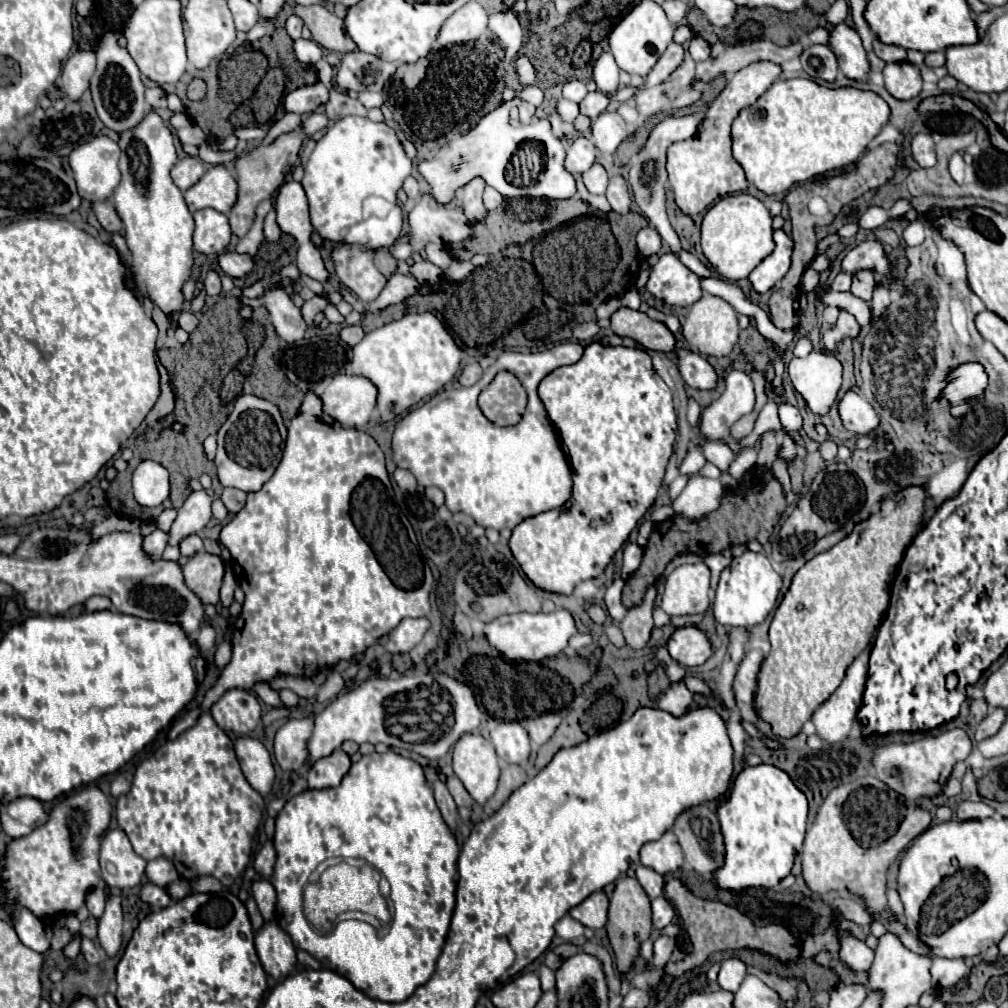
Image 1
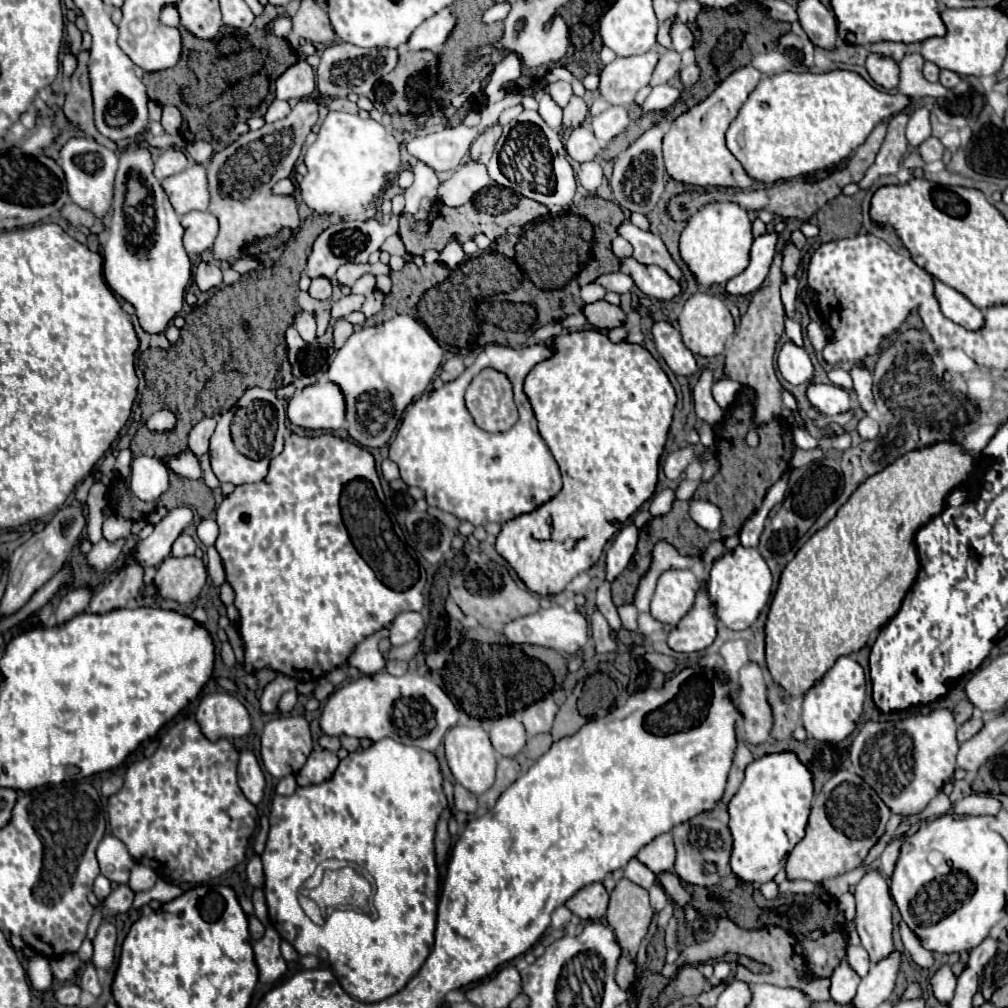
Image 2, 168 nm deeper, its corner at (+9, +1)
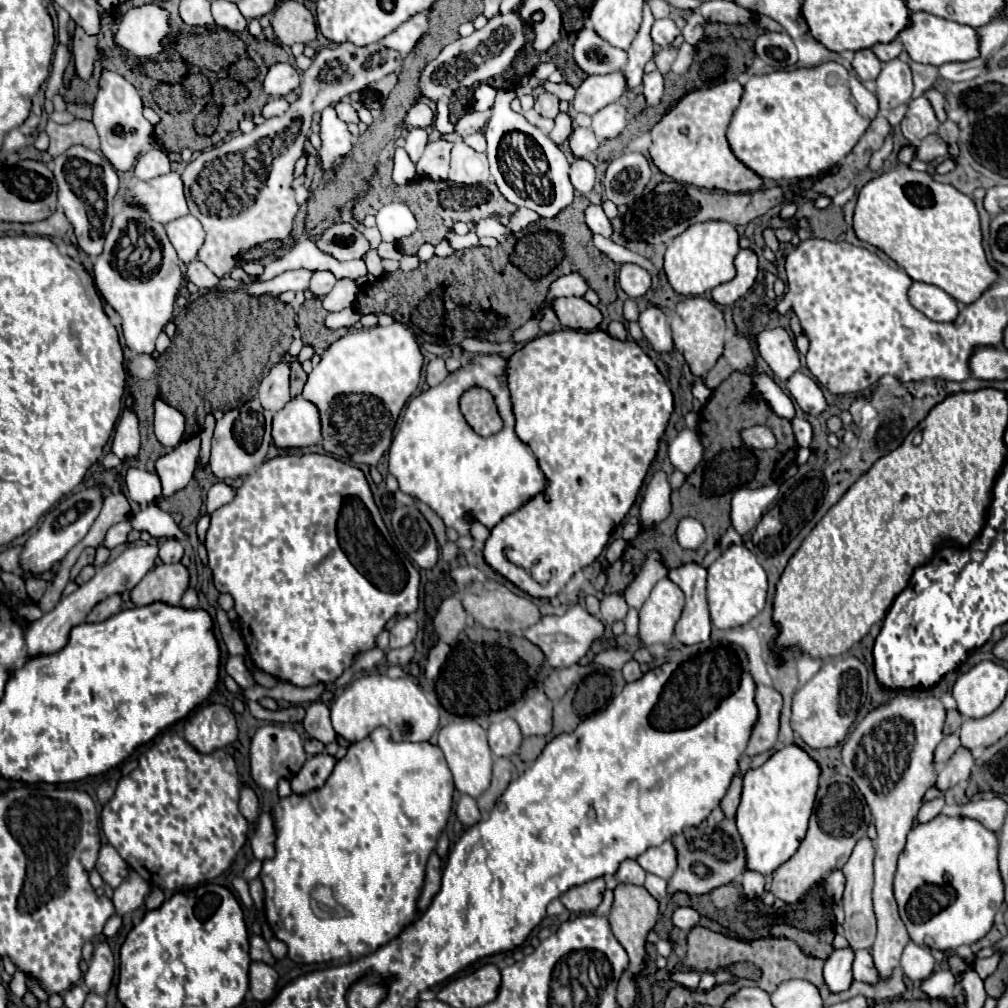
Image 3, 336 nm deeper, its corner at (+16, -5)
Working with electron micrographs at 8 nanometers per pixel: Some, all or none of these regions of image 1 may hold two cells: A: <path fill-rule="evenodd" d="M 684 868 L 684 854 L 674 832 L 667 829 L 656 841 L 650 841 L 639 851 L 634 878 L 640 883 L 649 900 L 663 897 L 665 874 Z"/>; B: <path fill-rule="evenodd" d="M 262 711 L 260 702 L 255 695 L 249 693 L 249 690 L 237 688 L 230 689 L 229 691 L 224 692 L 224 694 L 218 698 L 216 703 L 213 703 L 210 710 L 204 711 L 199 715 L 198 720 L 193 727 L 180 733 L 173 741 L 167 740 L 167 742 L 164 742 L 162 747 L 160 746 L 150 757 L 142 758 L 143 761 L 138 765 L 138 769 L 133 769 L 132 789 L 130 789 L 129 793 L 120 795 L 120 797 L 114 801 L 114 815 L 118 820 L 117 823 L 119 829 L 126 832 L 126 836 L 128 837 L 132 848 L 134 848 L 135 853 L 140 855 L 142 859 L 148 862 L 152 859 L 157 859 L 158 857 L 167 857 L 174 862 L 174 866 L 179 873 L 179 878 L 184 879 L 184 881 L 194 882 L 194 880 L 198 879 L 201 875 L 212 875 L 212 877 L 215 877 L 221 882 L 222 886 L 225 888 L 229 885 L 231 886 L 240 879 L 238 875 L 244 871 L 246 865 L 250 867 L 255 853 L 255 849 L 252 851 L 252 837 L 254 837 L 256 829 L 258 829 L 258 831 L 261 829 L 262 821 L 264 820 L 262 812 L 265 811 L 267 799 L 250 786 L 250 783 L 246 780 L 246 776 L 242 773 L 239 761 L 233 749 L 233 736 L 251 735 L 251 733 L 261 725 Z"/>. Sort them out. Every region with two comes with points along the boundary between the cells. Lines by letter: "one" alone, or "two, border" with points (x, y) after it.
A: two, border (638, 863), (648, 866), (664, 876)
B: two, border (208, 710), (211, 712), (212, 718), (233, 735)

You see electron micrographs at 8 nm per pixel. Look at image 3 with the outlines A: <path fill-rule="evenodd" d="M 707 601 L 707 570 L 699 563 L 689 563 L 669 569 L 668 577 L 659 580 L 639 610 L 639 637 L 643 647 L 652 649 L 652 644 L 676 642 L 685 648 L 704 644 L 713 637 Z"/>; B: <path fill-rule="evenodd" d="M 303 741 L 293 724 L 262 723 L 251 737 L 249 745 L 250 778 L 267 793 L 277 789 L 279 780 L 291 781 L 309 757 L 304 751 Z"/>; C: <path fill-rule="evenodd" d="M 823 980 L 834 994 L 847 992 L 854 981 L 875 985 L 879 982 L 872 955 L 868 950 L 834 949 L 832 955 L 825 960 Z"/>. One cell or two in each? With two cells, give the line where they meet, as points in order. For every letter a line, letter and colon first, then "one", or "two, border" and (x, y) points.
A: two, border (667, 578), (669, 577), (684, 594), (684, 605), (675, 622), (672, 634), (674, 641)
B: one
C: two, border (853, 949), (851, 972), (854, 980)

